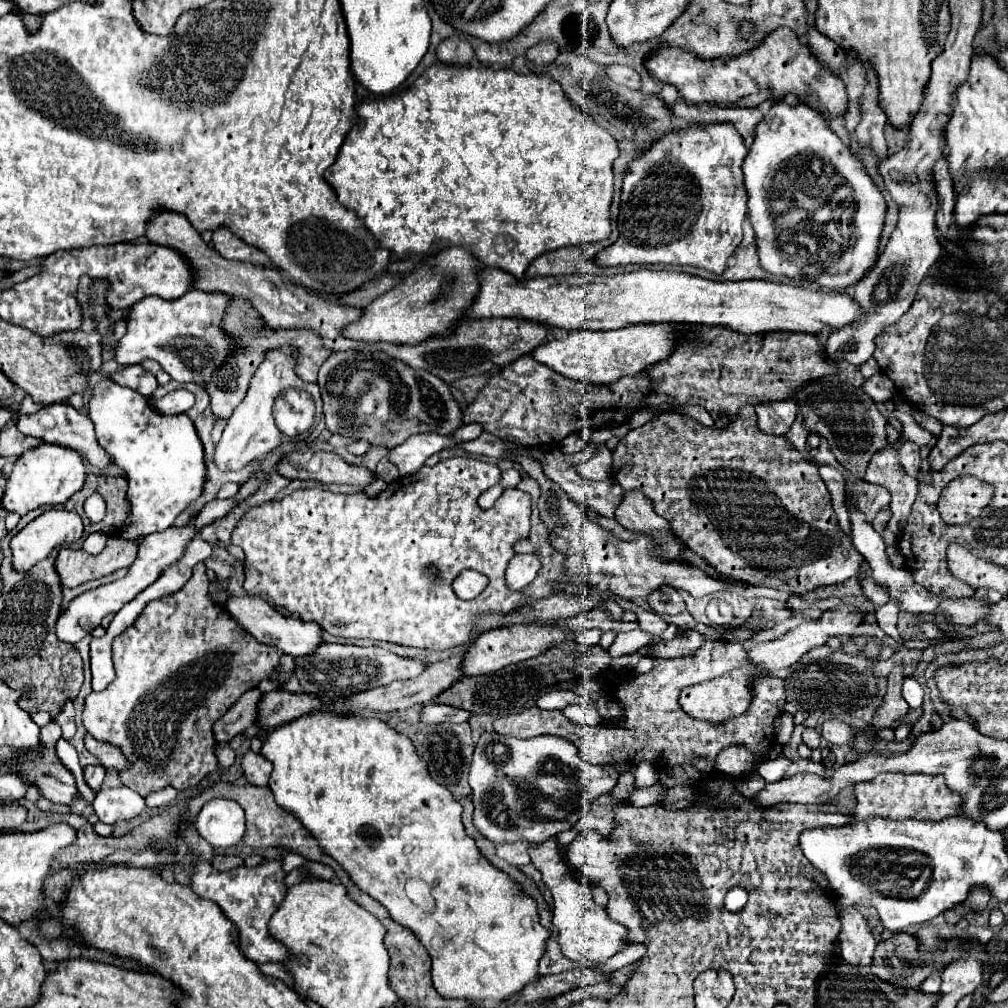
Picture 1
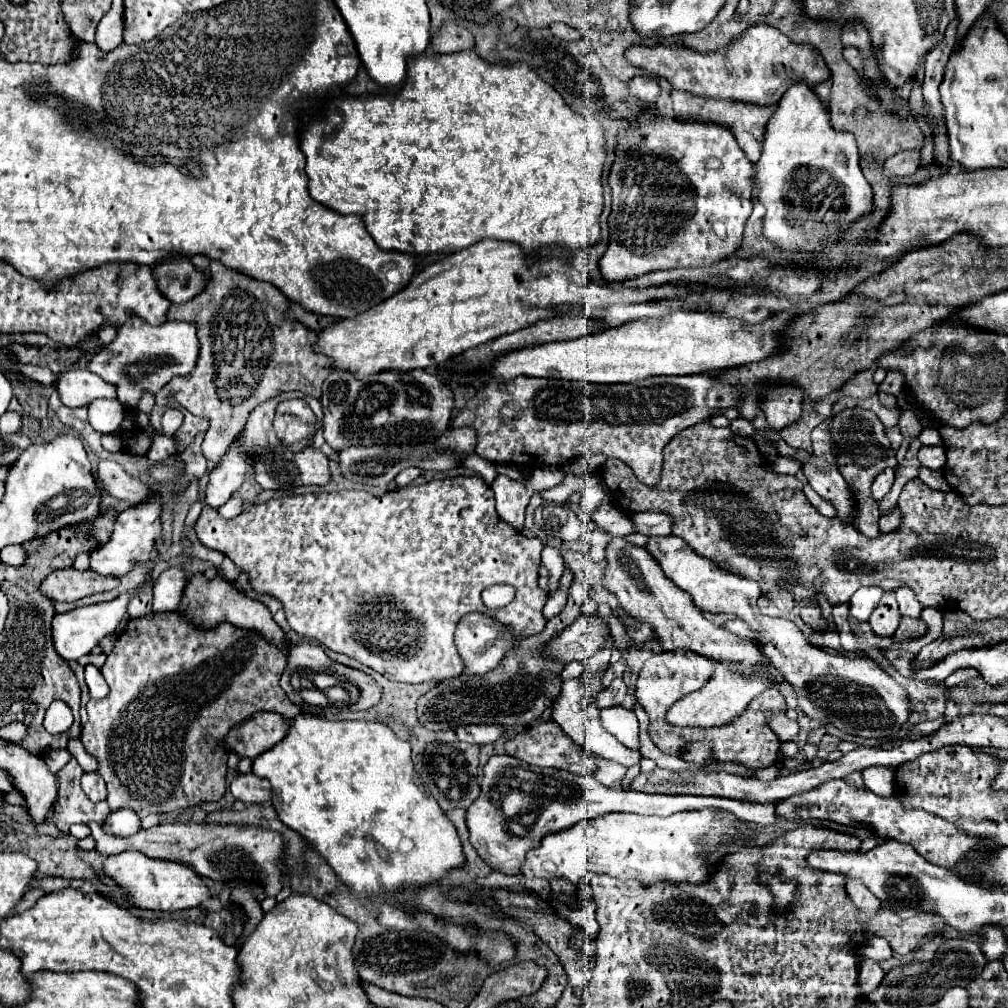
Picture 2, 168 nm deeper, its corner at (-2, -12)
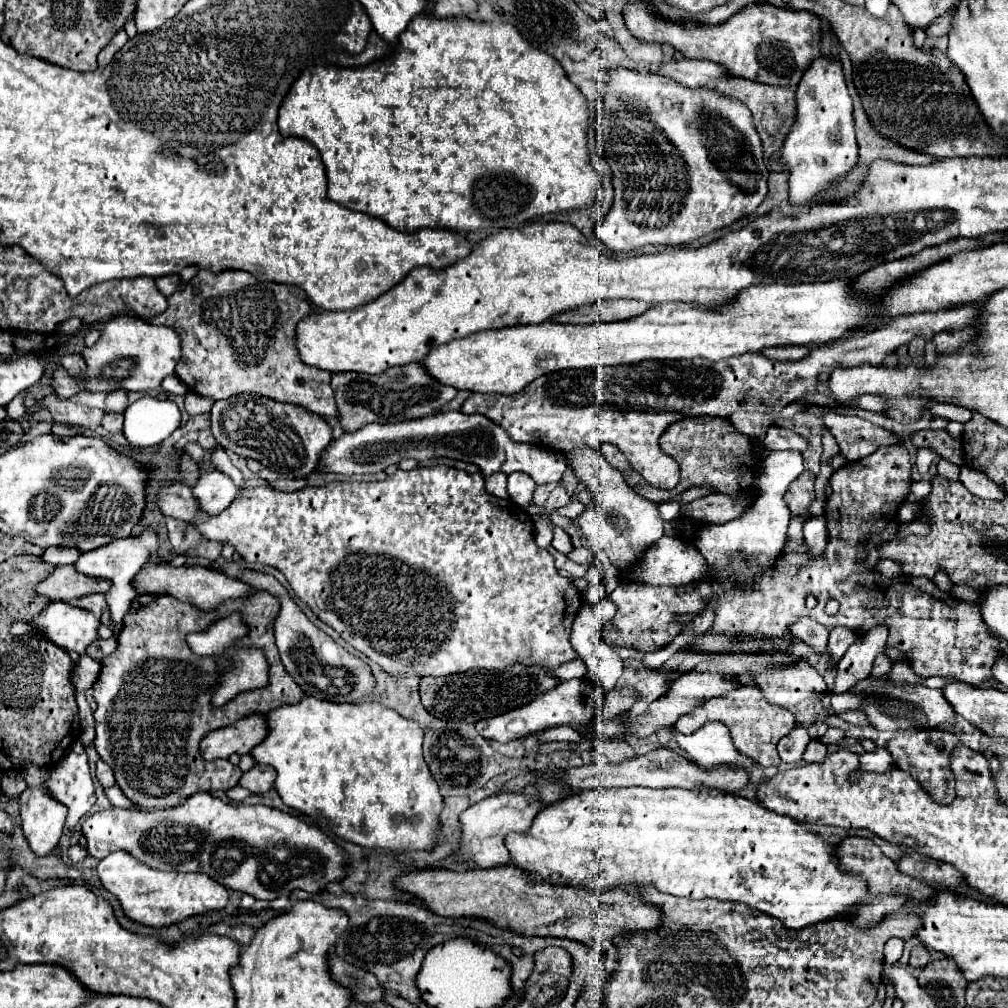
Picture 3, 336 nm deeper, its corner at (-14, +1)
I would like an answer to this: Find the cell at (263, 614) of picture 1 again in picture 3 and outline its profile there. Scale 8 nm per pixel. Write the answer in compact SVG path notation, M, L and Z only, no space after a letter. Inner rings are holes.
M167 562L149 566L147 570L141 570L137 574L137 584L135 588L139 592L147 592L147 594L169 594L181 602L187 602L199 610L211 612L215 610L221 602L225 600L237 600L237 598L245 598L249 594L253 594L253 588L237 578L227 576L225 572L217 570L217 568L207 568L207 566L179 566L179 568L171 568L167 566Z

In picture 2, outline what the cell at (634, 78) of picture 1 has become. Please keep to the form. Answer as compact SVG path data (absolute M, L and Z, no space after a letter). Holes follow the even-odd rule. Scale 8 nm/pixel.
M635 77L629 81L629 89L637 99L643 99L647 103L655 103L659 97L659 83L653 77Z

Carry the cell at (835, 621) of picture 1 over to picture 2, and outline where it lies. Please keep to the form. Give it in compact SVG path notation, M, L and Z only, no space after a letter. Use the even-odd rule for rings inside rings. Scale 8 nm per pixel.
M719 665L719 669L711 673L709 681L699 691L693 691L683 699L675 701L669 707L665 719L667 723L679 725L679 727L721 727L725 723L731 723L735 717L739 717L749 705L749 701L761 695L769 687L771 687L771 679L765 673L739 675L739 673L733 673L727 665Z

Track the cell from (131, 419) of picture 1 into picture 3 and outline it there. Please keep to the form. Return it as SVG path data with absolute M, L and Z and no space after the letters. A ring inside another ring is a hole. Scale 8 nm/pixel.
M147 526L143 528L143 532L139 536L129 536L129 538L117 538L113 542L109 542L107 546L103 548L95 548L91 552L85 552L77 562L75 562L75 568L87 576L101 576L101 578L109 578L113 580L113 588L109 590L107 594L107 602L109 602L109 612L111 612L111 618L115 622L115 628L121 630L121 624L123 624L123 616L127 614L133 598L137 596L133 592L133 588L129 586L129 582L135 578L135 574L145 566L145 562L149 560L151 554L155 554L159 548L159 536L157 532Z

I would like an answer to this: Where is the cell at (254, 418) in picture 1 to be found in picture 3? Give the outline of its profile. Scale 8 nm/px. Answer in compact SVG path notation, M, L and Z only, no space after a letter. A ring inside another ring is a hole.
M219 470L203 474L197 486L193 488L193 494L199 498L199 504L207 514L223 512L231 504L231 500L237 496L237 492L239 490L233 484L233 480Z

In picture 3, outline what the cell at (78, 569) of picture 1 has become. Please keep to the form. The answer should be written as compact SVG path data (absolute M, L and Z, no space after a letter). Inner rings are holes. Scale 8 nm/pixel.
M57 566L51 576L47 576L39 586L39 594L61 602L69 602L73 598L95 594L95 592L107 592L111 588L111 580L107 578L93 578L85 576L75 570L75 566Z

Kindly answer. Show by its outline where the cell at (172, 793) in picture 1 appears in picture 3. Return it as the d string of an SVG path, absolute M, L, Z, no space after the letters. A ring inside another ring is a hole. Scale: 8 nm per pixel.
M113 786L113 788L107 788L105 790L105 794L107 794L107 798L109 798L109 802L115 806L115 808L129 808L129 810L137 810L137 806L121 792L121 788L119 786Z

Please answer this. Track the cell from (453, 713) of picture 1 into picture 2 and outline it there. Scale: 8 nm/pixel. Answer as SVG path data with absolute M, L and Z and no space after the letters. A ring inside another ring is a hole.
M467 725L467 727L457 729L457 737L473 745L495 743L503 735L505 735L505 727L499 727L499 725Z

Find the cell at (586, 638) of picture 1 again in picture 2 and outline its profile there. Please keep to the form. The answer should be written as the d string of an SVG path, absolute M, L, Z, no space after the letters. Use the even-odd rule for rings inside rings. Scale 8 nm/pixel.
M573 661L573 663L565 665L565 669L561 671L561 677L563 677L563 679L575 679L575 677L579 677L581 673L583 673L583 663L581 663L581 661Z

